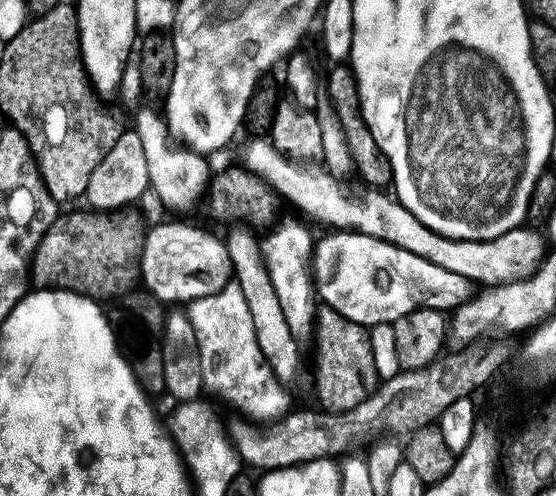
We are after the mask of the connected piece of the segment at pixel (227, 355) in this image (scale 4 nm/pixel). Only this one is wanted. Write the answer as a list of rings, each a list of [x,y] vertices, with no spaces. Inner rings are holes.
[[[231,281],[219,294],[197,299],[189,304],[188,314],[193,327],[198,331],[199,353],[205,386],[222,391],[226,400],[242,405],[251,420],[272,423],[286,417],[291,410],[287,388],[275,377],[267,365],[256,336],[256,324],[249,310],[244,289]],[[224,327],[250,327],[250,333],[236,333],[236,329]],[[218,359],[223,362],[218,366]]]

